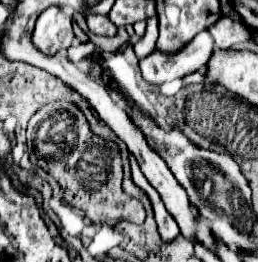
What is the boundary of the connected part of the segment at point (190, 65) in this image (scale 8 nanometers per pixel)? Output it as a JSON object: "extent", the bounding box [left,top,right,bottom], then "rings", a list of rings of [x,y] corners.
{"extent":[140,31,214,85],"rings":[[[208,31],[196,35],[180,53],[166,57],[158,49],[140,61],[142,77],[152,85],[162,85],[166,81],[174,81],[186,77],[208,65],[208,57],[212,57],[214,39]]]}

